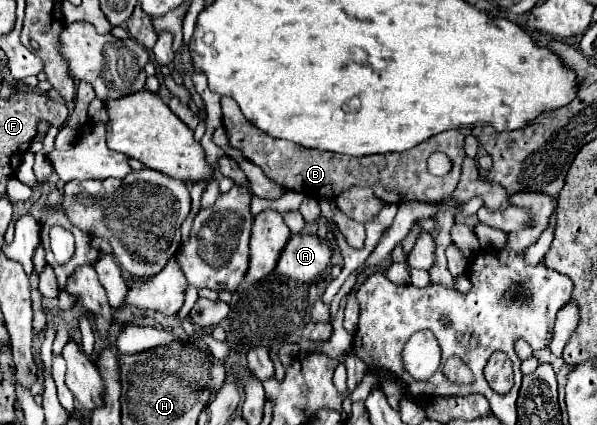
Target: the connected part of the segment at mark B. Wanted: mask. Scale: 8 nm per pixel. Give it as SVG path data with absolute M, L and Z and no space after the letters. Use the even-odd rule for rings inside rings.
M222 98L222 126L228 134L228 144L244 154L246 160L254 162L262 172L280 184L286 190L302 192L304 196L316 198L316 200L334 200L342 194L342 190L348 190L352 186L366 186L370 188L382 202L386 204L400 204L400 202L442 202L452 196L452 192L458 186L460 180L460 166L466 158L464 152L464 136L460 130L446 130L440 132L422 144L414 146L406 152L390 152L390 154L374 154L364 158L352 158L344 154L330 154L322 150L310 150L304 146L298 146L294 142L270 138L262 134L262 130L254 128L240 112L238 104L230 98ZM434 152L444 152L452 160L452 170L446 176L434 178L428 168L426 160Z

